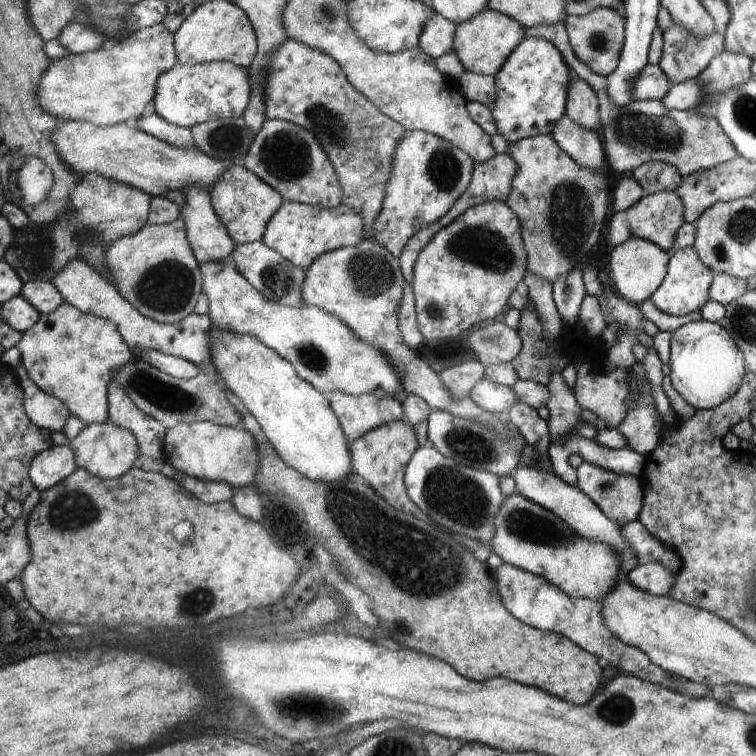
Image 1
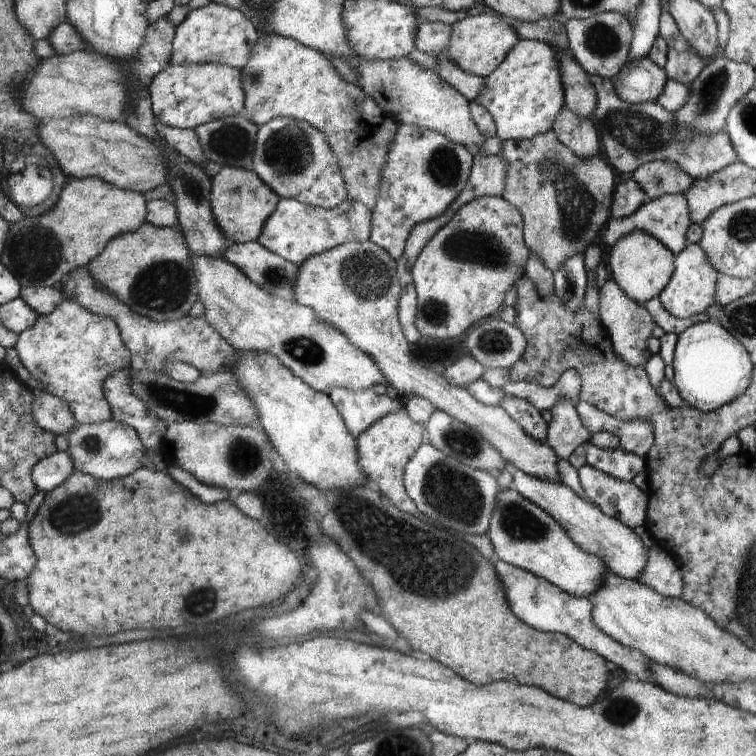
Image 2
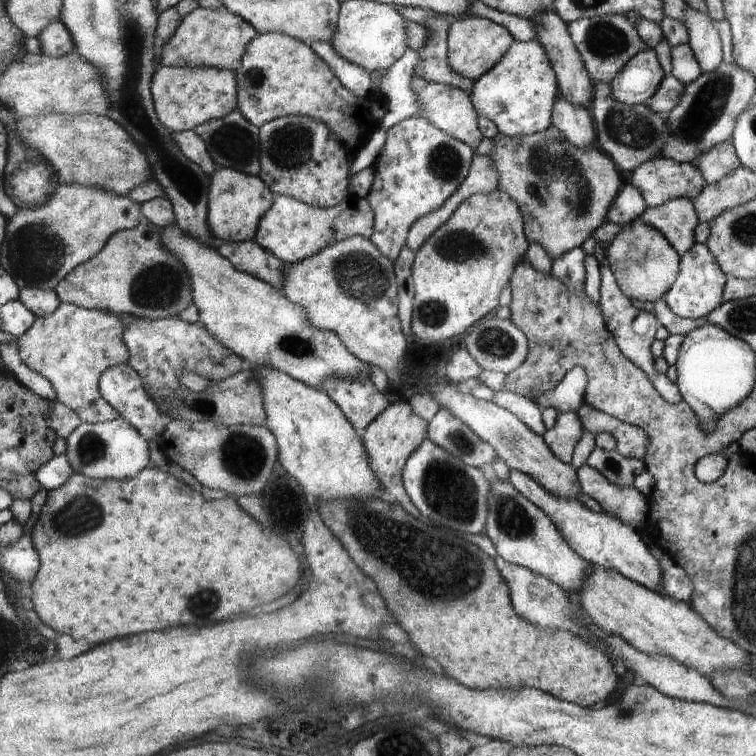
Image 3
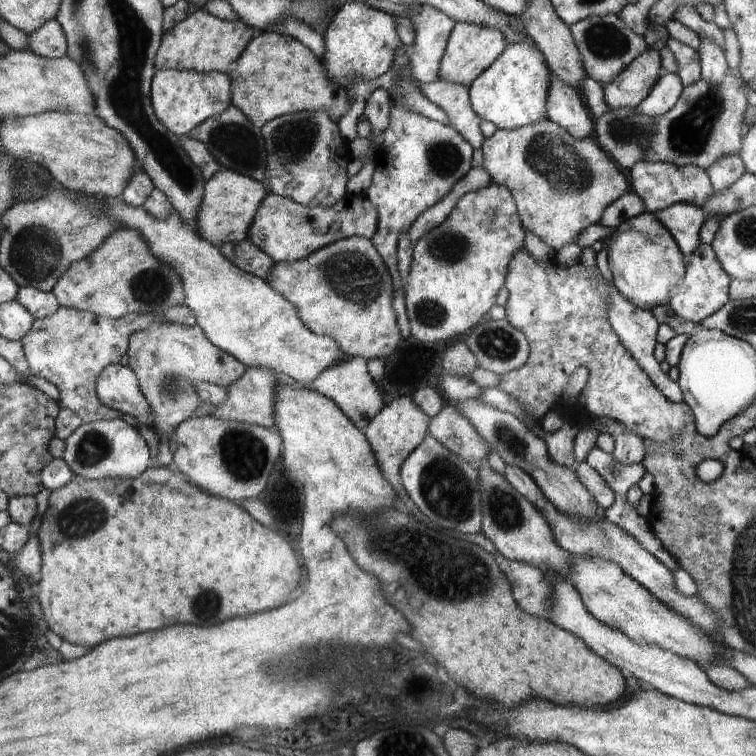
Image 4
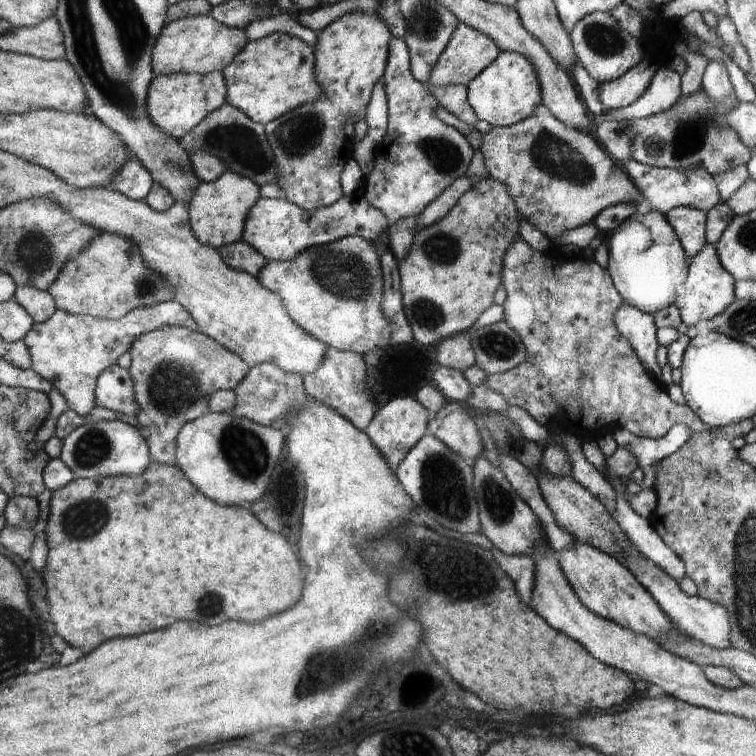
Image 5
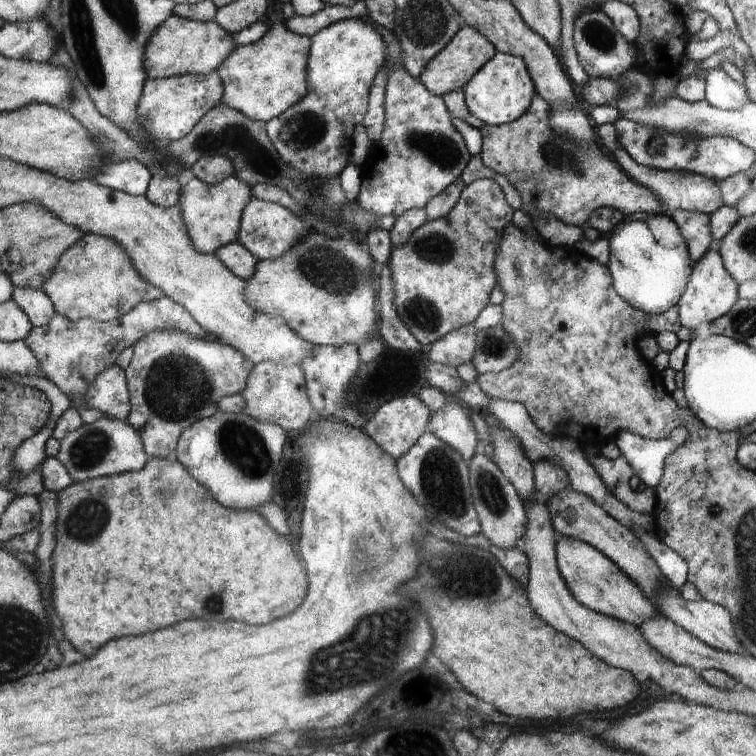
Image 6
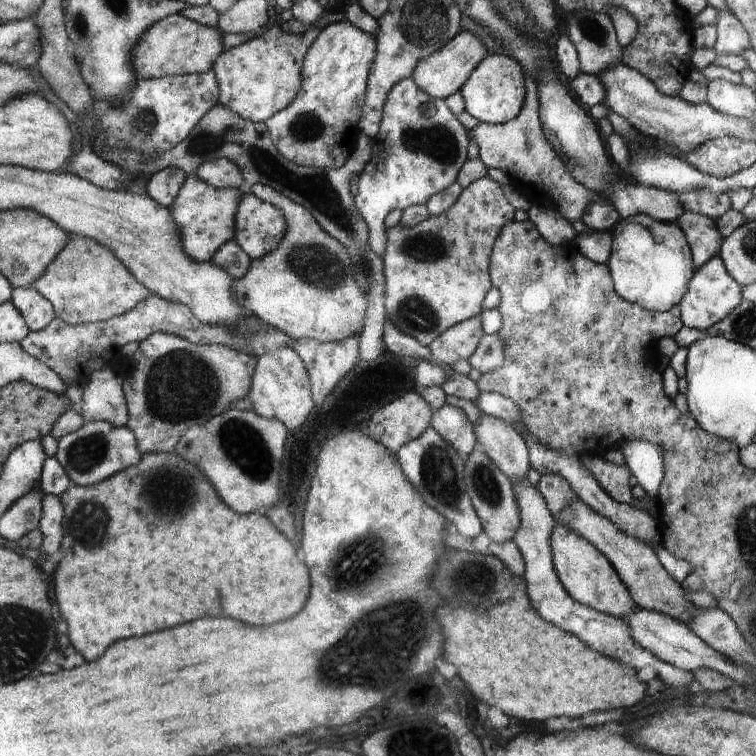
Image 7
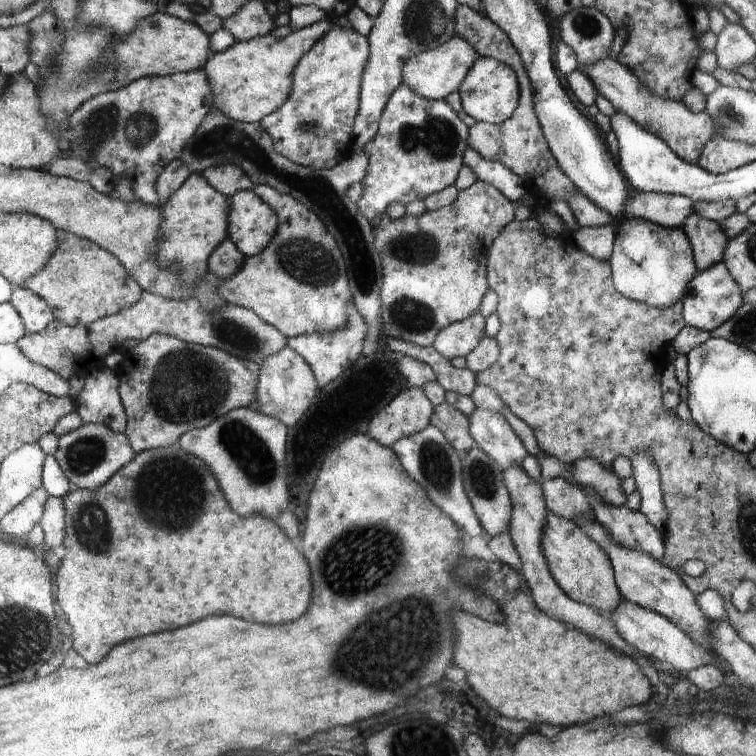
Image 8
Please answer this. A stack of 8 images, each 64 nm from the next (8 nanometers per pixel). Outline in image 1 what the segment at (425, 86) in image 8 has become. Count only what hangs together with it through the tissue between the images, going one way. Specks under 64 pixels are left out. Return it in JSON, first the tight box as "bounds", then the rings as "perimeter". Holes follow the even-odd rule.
{"bounds":[453,8,524,75],"perimeter":[[[484,8],[482,13],[470,18],[468,22],[457,24],[456,41],[453,51],[460,59],[466,71],[479,75],[495,75],[502,65],[513,54],[513,50],[524,40],[524,28],[510,15],[502,14],[490,8]]]}

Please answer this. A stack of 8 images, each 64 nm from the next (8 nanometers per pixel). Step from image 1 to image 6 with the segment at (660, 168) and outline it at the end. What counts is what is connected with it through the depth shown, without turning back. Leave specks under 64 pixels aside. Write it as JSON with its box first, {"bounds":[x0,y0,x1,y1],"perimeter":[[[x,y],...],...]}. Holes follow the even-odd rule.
{"bounds":[614,145,725,216],"perimeter":[[[620,145],[614,152],[614,158],[618,164],[622,166],[622,170],[630,175],[630,178],[642,186],[648,186],[650,190],[654,190],[654,194],[658,194],[658,198],[662,198],[662,202],[666,204],[664,213],[671,216],[671,212],[678,209],[686,209],[694,212],[701,212],[704,214],[714,214],[718,208],[725,205],[721,188],[713,179],[708,178],[706,175],[690,173],[690,174],[674,174],[672,171],[663,171],[660,169],[651,169],[647,166],[642,166],[637,163]]]}

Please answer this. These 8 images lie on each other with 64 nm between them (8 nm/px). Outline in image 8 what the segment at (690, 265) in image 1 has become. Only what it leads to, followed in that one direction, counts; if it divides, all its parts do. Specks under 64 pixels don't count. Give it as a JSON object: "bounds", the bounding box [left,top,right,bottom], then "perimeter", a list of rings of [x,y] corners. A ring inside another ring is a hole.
{"bounds":[682,261,745,332],"perimeter":[[[721,261],[698,272],[693,281],[689,283],[688,292],[682,302],[684,302],[682,314],[686,324],[702,331],[712,332],[729,321],[739,309],[742,309],[745,300],[744,292],[738,287],[736,280]]]}

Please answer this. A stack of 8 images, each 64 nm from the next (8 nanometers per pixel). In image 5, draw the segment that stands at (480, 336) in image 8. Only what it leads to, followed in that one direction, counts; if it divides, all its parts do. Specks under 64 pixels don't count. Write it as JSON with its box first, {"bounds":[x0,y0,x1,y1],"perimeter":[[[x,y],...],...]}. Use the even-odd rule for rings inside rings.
{"bounds":[436,333,476,371],"perimeter":[[[470,333],[454,334],[436,346],[436,360],[440,366],[464,371],[475,364],[476,352],[470,342]]]}

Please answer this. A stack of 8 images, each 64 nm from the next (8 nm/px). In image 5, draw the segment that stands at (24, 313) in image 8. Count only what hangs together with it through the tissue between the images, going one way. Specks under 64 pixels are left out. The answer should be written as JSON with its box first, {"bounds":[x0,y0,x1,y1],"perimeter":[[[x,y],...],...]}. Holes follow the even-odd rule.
{"bounds":[15,286,57,324],"perimeter":[[[19,286],[15,298],[33,315],[36,324],[46,322],[57,312],[57,303],[48,291],[38,290],[35,286]]]}

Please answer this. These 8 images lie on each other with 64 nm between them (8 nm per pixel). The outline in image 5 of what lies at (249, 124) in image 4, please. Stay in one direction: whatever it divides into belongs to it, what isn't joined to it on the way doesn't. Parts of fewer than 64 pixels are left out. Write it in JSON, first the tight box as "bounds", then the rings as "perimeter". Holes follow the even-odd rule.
{"bounds":[178,102,278,187],"perimeter":[[[228,102],[206,116],[204,121],[201,121],[192,132],[178,139],[178,142],[181,142],[181,145],[189,151],[191,157],[196,150],[204,150],[204,152],[224,160],[230,171],[253,179],[259,187],[278,182],[278,164],[270,150],[265,125],[254,122],[246,112],[238,110]]]}

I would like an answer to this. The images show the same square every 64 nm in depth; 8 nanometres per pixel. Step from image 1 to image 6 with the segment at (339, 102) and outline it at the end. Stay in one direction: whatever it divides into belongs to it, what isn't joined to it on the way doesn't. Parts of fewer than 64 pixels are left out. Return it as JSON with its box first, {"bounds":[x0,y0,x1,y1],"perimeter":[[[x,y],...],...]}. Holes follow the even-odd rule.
{"bounds":[216,14,312,124],"perimeter":[[[280,14],[270,20],[270,30],[260,40],[237,46],[216,70],[224,83],[226,106],[242,111],[249,119],[267,124],[309,93],[308,66],[312,52],[312,38],[286,30]]]}

